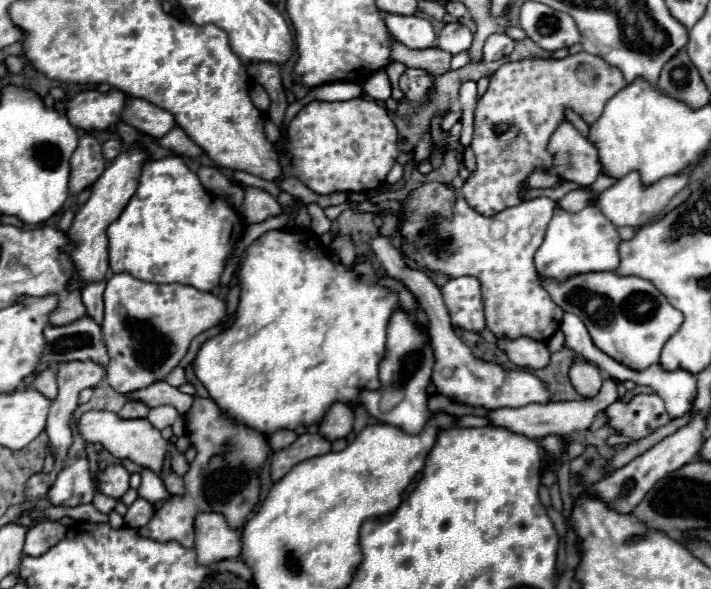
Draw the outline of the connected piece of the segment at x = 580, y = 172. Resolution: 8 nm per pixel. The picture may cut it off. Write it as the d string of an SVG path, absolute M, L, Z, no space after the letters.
M569 122L561 124L555 130L549 142L549 152L555 158L555 168L551 172L563 176L569 182L591 186L601 174L603 166L597 148L589 140L585 140Z

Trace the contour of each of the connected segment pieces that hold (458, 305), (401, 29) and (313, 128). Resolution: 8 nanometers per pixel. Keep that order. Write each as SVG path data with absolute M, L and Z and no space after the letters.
M473 276L449 278L447 284L441 286L441 294L451 314L451 324L455 328L463 328L469 332L485 330L483 300L477 278Z
M385 14L385 24L389 34L413 50L425 50L435 46L435 32L429 20L421 16L401 16L401 14Z
M353 98L349 102L311 102L299 110L299 114L289 122L291 140L291 174L297 176L305 186L317 194L333 192L369 192L385 182L387 172L395 164L397 150L397 128L389 118L387 110L373 100Z

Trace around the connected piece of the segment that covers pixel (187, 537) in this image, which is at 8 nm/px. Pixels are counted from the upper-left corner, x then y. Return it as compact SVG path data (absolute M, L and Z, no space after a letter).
M197 398L187 412L187 436L199 450L185 474L185 496L173 496L157 512L151 524L139 530L141 536L157 542L179 542L185 548L193 546L193 518L197 512L221 512L231 528L239 528L257 502L259 470L267 458L267 440L263 434L229 418L211 398Z

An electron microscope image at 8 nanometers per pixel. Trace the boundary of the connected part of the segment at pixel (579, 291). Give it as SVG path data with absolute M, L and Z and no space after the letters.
M591 272L577 274L561 282L555 278L539 280L557 306L561 306L565 312L579 316L585 322L599 350L635 370L645 370L647 366L659 362L659 354L665 342L679 330L683 322L683 314L673 308L651 282L639 276Z

